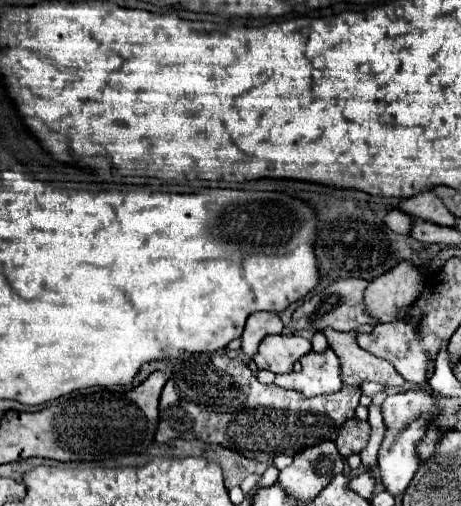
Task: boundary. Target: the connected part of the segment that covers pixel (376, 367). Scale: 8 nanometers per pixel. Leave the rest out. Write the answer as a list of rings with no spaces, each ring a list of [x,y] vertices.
[[[361,325],[359,329],[353,329],[347,333],[339,333],[335,329],[323,331],[329,347],[335,351],[335,355],[341,361],[343,383],[361,385],[365,381],[377,381],[377,383],[385,383],[389,387],[401,387],[405,383],[405,379],[401,379],[401,375],[389,361],[379,359],[357,345],[357,335],[371,333],[371,331],[373,331],[371,325]]]

